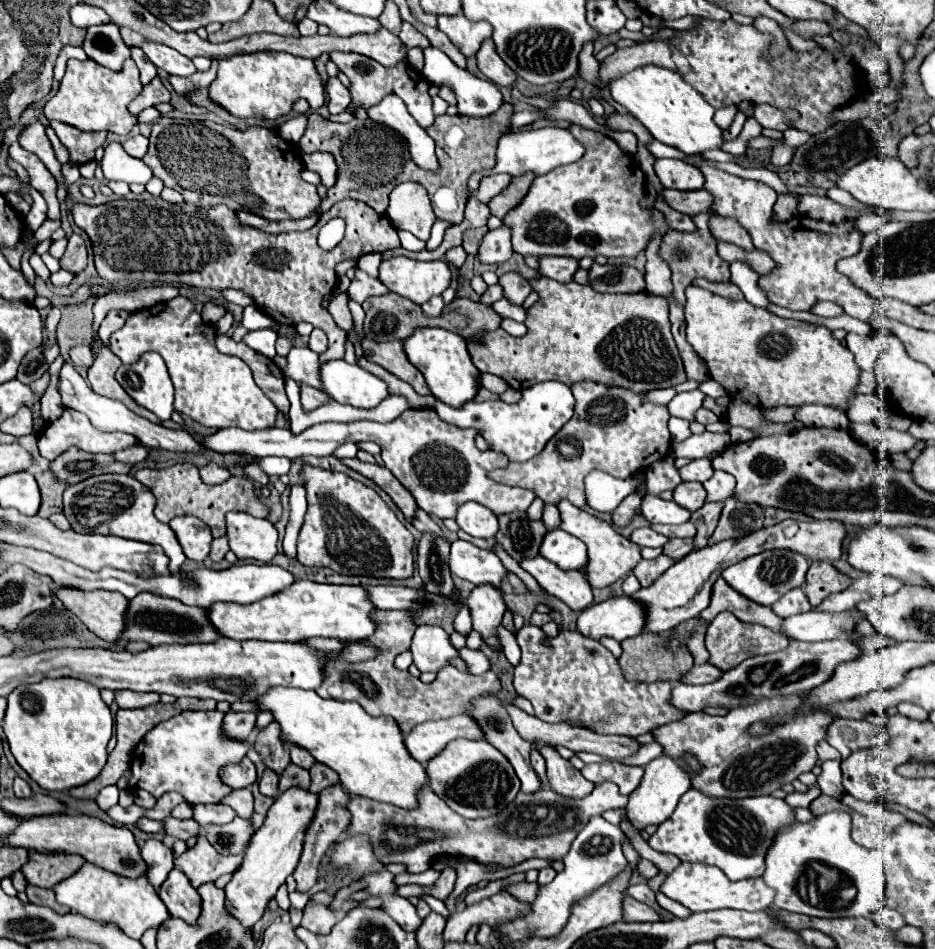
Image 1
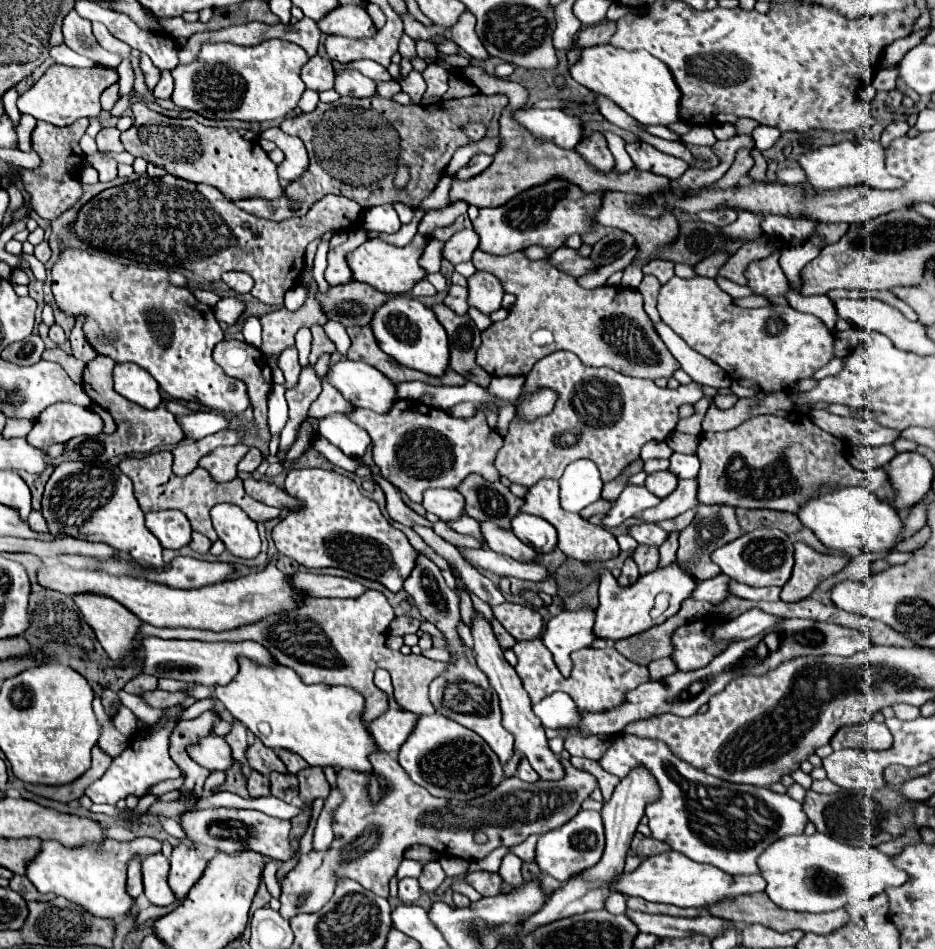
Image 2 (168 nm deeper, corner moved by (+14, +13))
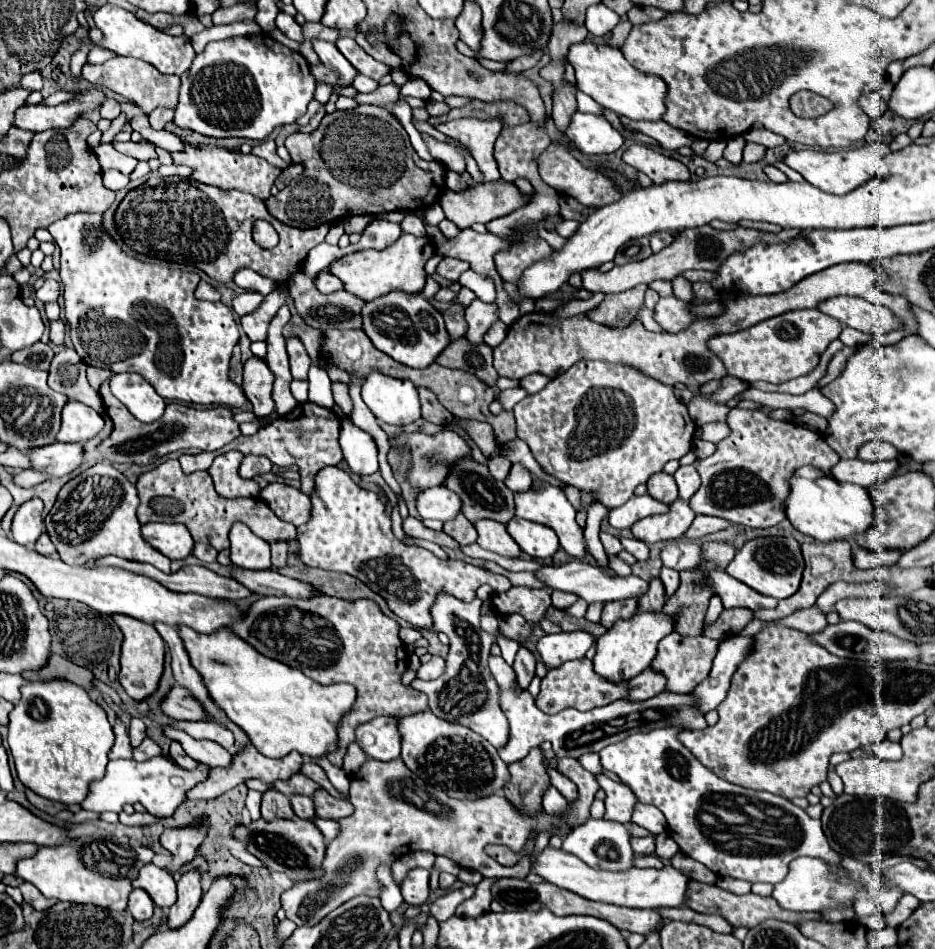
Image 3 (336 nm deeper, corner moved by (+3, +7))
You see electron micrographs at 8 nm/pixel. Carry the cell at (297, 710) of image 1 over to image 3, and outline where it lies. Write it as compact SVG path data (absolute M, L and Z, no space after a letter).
M177 626L193 668L201 674L209 698L251 738L251 744L269 758L299 752L305 758L325 756L337 748L337 722L355 702L351 684L319 684L301 670L265 658L243 638L223 626L213 634L197 634L189 626Z

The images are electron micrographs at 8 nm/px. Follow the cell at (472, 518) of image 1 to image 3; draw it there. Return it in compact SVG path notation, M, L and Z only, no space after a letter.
M431 486L421 490L415 498L415 504L421 518L433 518L441 522L453 520L461 512L459 496L445 486Z

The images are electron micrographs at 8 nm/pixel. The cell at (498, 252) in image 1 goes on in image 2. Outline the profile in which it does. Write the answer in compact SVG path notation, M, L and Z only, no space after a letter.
M464 228L456 232L446 244L444 244L444 258L452 264L468 262L472 258L472 252L478 248L478 234L474 234L472 228Z

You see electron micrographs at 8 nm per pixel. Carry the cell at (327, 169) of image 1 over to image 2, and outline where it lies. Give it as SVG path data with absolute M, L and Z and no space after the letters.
M268 128L260 132L260 138L276 142L276 146L286 154L286 160L278 166L278 176L282 180L296 180L302 176L302 172L306 172L310 158L302 140L286 136L280 128Z

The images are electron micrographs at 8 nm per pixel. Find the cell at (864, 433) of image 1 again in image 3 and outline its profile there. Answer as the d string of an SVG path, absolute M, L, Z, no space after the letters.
M867 442L859 448L857 458L863 462L887 462L887 460L897 460L899 452L895 450L893 444L887 442Z

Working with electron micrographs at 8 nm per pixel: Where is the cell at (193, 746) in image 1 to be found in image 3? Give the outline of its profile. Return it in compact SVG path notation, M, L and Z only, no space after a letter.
M163 756L149 758L145 762L135 762L135 760L109 760L105 776L93 786L89 786L89 794L81 802L83 810L91 812L119 812L123 804L135 804L141 802L147 812L155 818L167 818L171 816L185 800L187 800L187 790L197 786L199 782L205 782L209 778L210 767L202 764L196 768L195 772L181 770L175 766L171 760Z

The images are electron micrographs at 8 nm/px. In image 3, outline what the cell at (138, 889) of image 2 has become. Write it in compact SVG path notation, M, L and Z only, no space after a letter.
M133 890L129 896L129 912L135 920L149 920L153 916L153 900L145 890Z

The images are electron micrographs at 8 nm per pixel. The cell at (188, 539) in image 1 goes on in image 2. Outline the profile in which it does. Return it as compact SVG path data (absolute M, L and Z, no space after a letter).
M162 510L162 512L148 512L146 526L150 532L160 540L164 548L182 548L190 544L190 520L184 512L178 510Z

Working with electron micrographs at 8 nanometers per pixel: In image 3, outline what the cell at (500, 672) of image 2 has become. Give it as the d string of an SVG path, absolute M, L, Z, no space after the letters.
M547 766L547 770L549 770L549 776L551 776L551 784L565 796L567 802L575 802L575 800L579 798L577 786L575 786L567 776L563 776L563 774L559 774L557 770L553 770L551 766Z

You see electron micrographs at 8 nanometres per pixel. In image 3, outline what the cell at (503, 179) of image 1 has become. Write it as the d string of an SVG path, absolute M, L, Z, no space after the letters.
M459 118L453 122L437 124L435 126L441 134L461 140L465 146L471 148L473 158L479 164L479 170L483 172L485 180L499 180L497 164L493 160L493 144L497 140L497 134L503 128L503 118L489 118L489 120L477 120L477 118Z

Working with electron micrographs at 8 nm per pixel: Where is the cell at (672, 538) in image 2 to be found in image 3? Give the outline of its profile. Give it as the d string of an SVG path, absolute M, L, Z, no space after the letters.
M665 568L661 570L661 582L665 586L665 596L673 596L679 588L679 572L677 570L671 570L671 568Z

